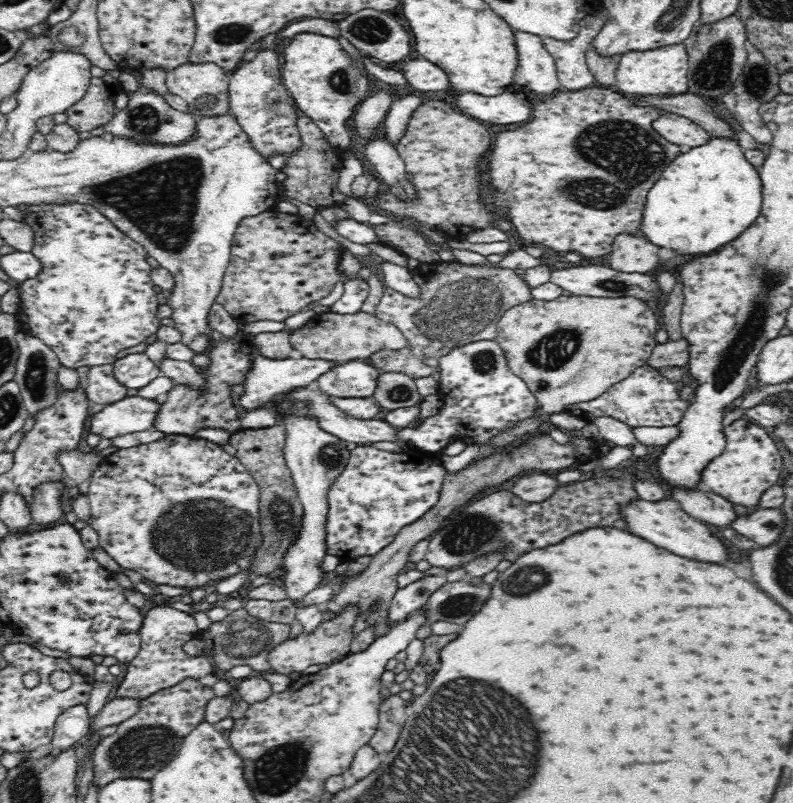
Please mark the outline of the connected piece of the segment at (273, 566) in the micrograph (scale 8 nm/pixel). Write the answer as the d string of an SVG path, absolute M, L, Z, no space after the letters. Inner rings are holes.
M277 424L259 429L240 428L229 438L230 446L236 449L235 456L248 469L260 487L259 509L262 544L258 546L250 568L242 570L255 572L258 576L268 575L283 566L287 548L295 543L303 523L303 504L285 460L284 442L286 442L286 429Z

